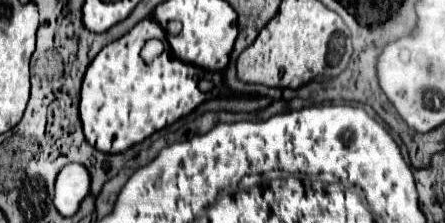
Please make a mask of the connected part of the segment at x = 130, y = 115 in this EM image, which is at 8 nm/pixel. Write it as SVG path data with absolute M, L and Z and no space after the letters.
M144 18L128 34L104 46L84 74L80 90L80 120L86 142L100 152L124 152L146 140L156 130L190 114L208 98L208 94L198 88L204 70L180 62L170 48L154 58L152 64L144 64L140 50L148 38L160 38L166 44L164 30L152 18Z

